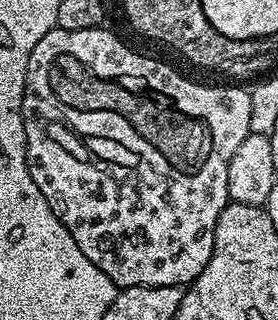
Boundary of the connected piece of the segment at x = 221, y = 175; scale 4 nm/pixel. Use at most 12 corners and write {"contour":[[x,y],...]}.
{"contour":[[107,28],[29,56],[25,165],[116,287],[201,276],[251,133]]}

